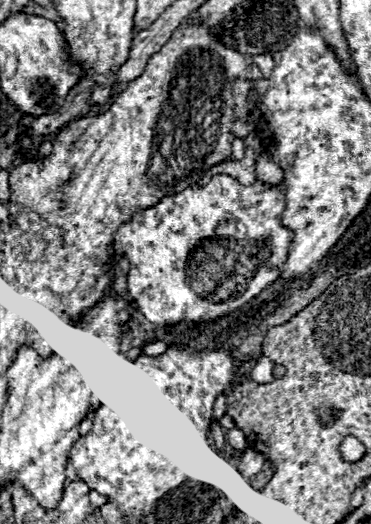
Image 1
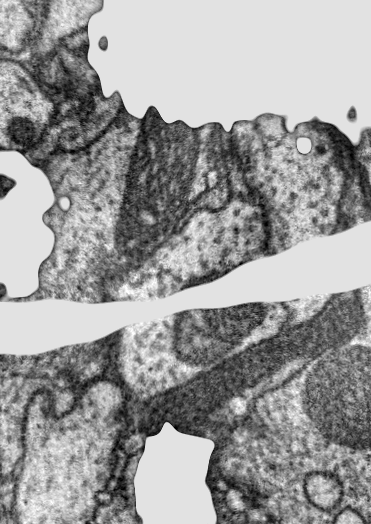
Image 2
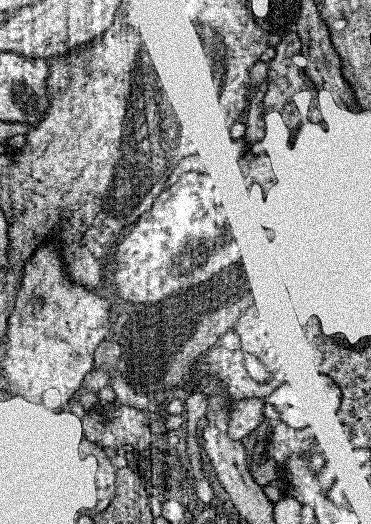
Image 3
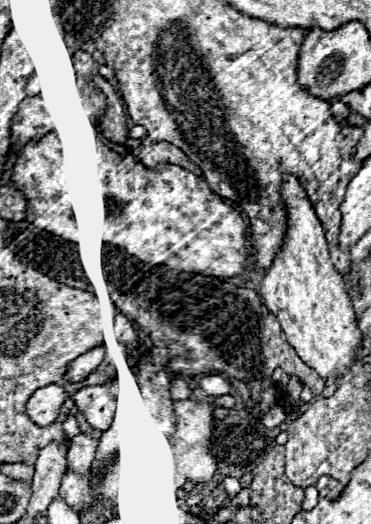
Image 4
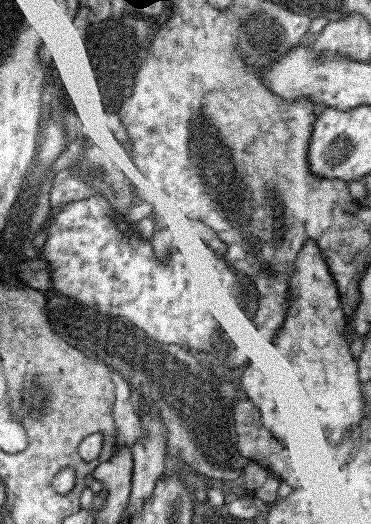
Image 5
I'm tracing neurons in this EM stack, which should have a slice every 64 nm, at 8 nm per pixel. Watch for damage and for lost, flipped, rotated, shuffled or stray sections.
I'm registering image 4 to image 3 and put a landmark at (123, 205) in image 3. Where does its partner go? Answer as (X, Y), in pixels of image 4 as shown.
(241, 185)

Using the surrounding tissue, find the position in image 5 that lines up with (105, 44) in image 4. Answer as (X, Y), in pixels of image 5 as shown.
(132, 114)

